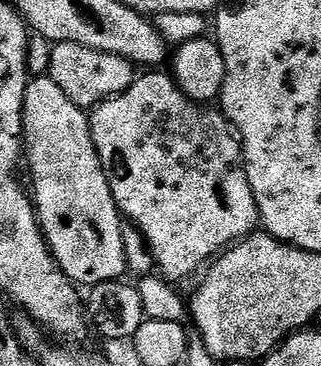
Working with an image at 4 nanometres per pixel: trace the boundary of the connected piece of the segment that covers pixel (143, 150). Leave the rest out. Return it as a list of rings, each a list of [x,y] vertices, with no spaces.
[[[145,72],[142,76],[134,77],[131,85],[121,94],[114,98],[108,98],[106,102],[94,106],[91,111],[91,123],[95,148],[98,150],[99,160],[106,172],[106,178],[110,182],[110,190],[114,196],[114,202],[120,213],[128,221],[137,225],[143,232],[143,236],[149,245],[149,253],[153,256],[156,269],[169,282],[180,284],[184,278],[189,278],[192,274],[200,275],[216,259],[217,255],[228,250],[234,242],[241,241],[249,234],[254,233],[259,226],[259,215],[255,196],[251,192],[251,184],[245,175],[245,164],[243,161],[243,151],[240,137],[235,133],[230,121],[225,117],[220,109],[209,104],[198,104],[192,102],[186,94],[177,87],[172,77],[165,72]]]

